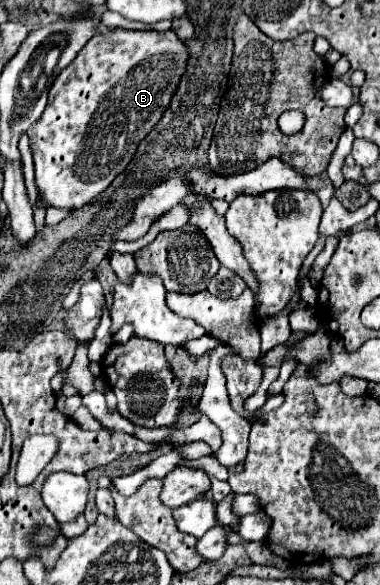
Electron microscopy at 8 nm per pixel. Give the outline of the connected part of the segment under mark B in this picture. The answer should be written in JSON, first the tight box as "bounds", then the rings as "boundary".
{"bounds":[28,30,190,208],"boundary":[[[108,30],[98,32],[80,50],[76,60],[66,66],[48,92],[48,106],[40,120],[28,130],[36,166],[38,194],[54,208],[82,208],[102,194],[118,174],[132,162],[140,142],[160,122],[178,90],[180,78],[188,68],[190,50],[174,30]]]}

